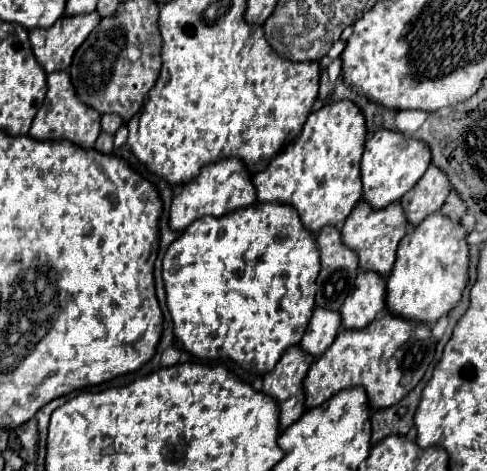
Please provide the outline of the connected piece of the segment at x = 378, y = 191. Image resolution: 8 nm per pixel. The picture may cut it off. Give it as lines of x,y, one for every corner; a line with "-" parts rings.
387,129
375,131
373,135
367,137
365,151
361,157
361,183
363,183
361,201
375,211
391,203
397,203
421,179
421,175
429,167
429,161
431,153
423,141

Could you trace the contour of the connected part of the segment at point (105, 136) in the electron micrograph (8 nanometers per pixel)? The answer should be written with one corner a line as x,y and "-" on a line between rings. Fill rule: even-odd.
101,133
101,135
97,137
95,149
97,149
99,153
111,155
111,151
113,151
113,135
109,135
109,133

